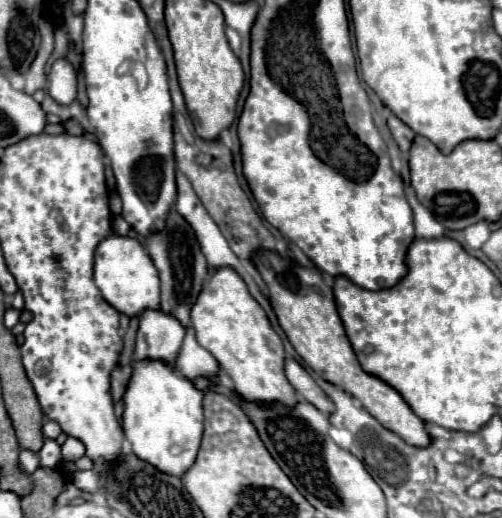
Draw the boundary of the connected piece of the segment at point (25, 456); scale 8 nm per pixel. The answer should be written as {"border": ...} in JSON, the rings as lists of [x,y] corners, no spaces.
{"border":[[[22,449],[20,451],[20,465],[24,467],[26,473],[34,473],[40,465],[40,455],[38,453],[32,453],[30,449]]]}

